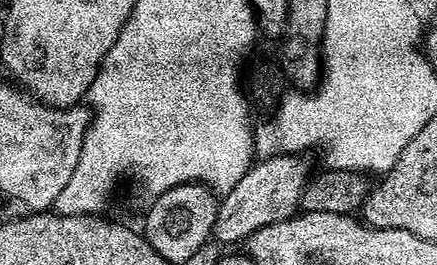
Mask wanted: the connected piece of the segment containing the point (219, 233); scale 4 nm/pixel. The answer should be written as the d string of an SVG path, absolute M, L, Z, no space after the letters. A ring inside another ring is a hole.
M296 154L272 156L253 163L248 172L230 191L223 193L216 210L213 237L224 246L236 246L247 241L262 226L290 220L300 208L300 192L310 179L310 171Z

